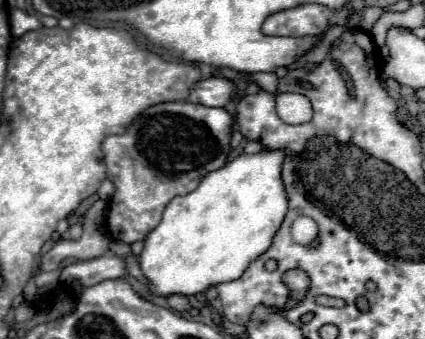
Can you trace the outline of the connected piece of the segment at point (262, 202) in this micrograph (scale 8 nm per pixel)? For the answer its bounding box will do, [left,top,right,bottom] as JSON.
[140,150,288,296]

